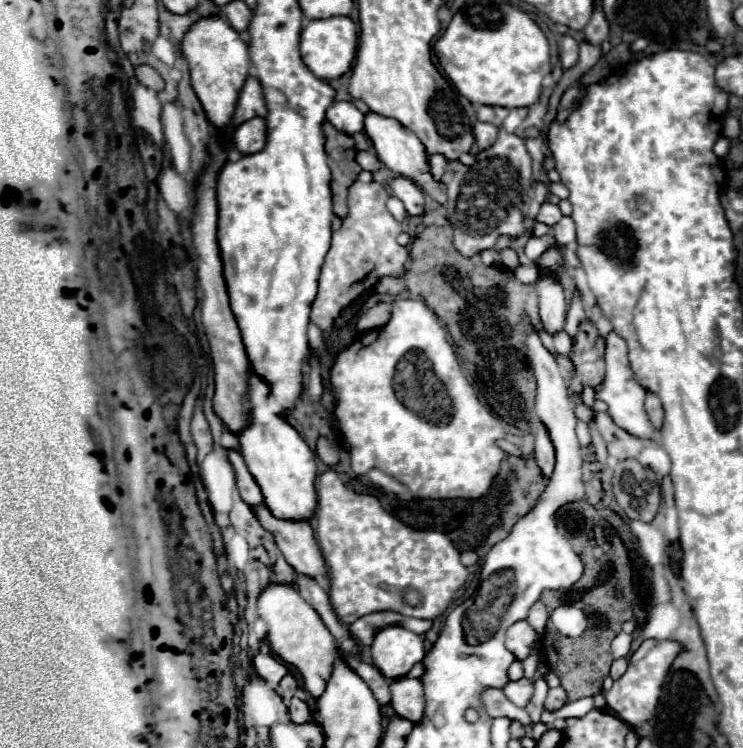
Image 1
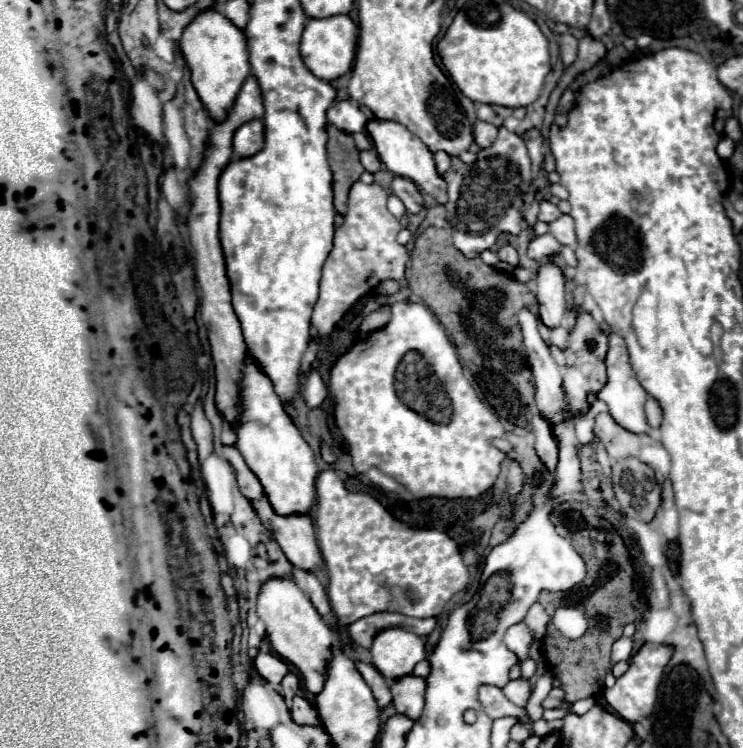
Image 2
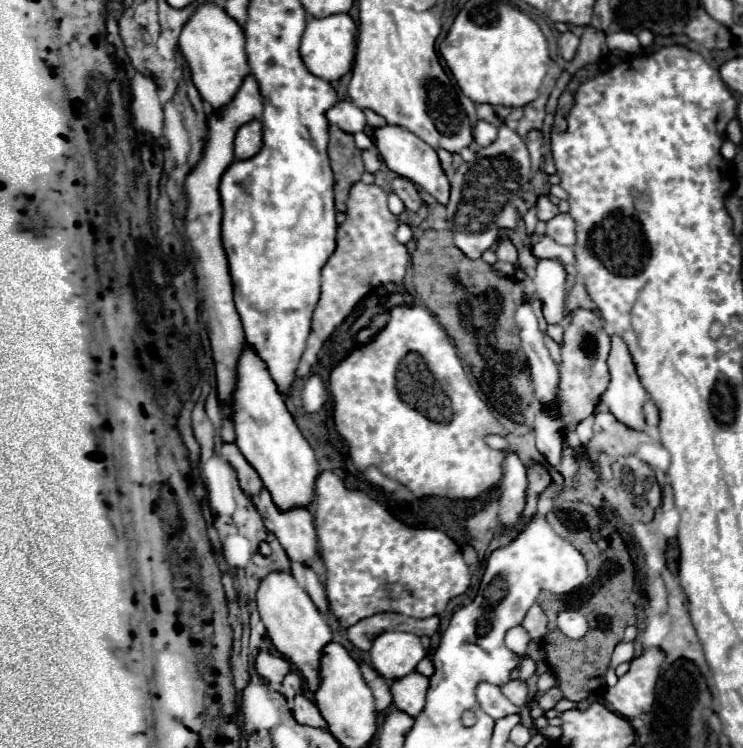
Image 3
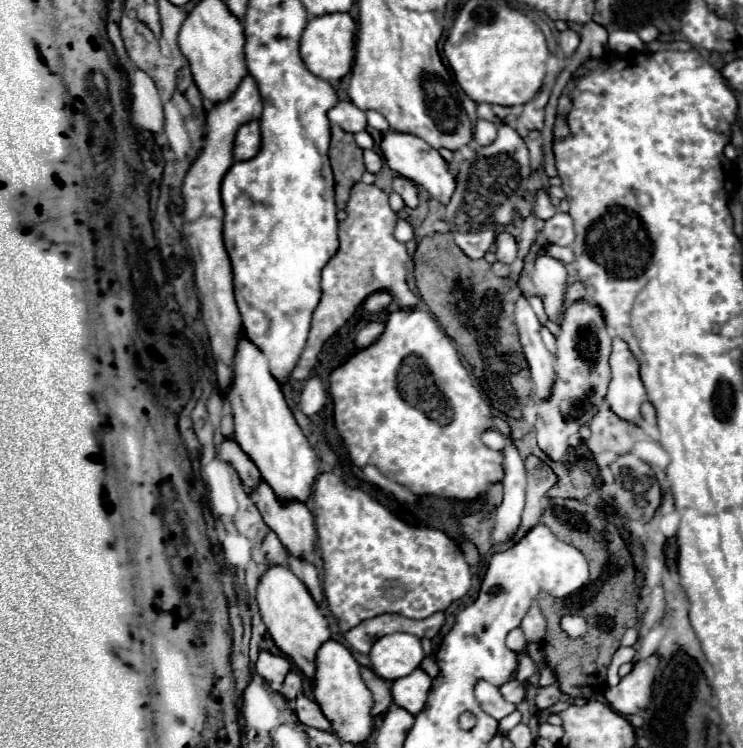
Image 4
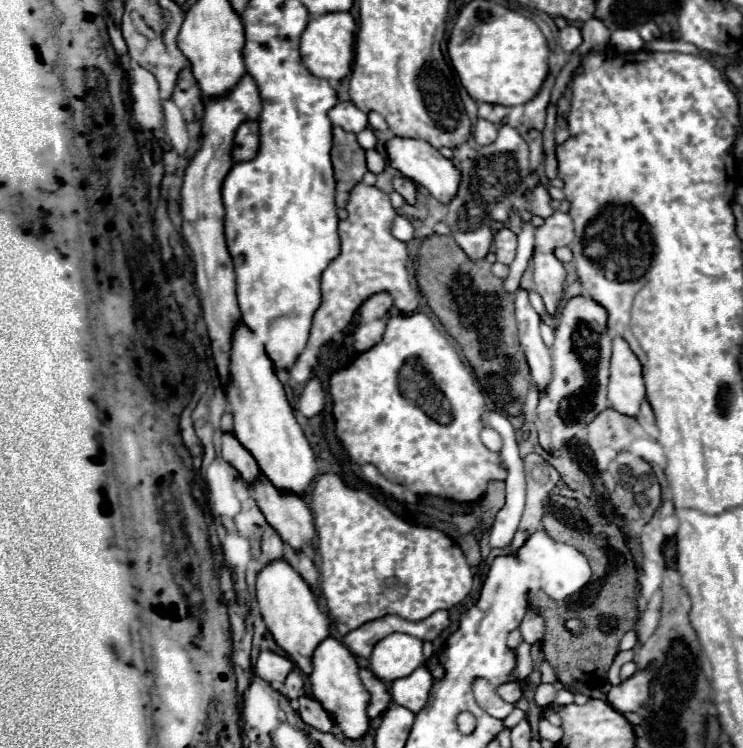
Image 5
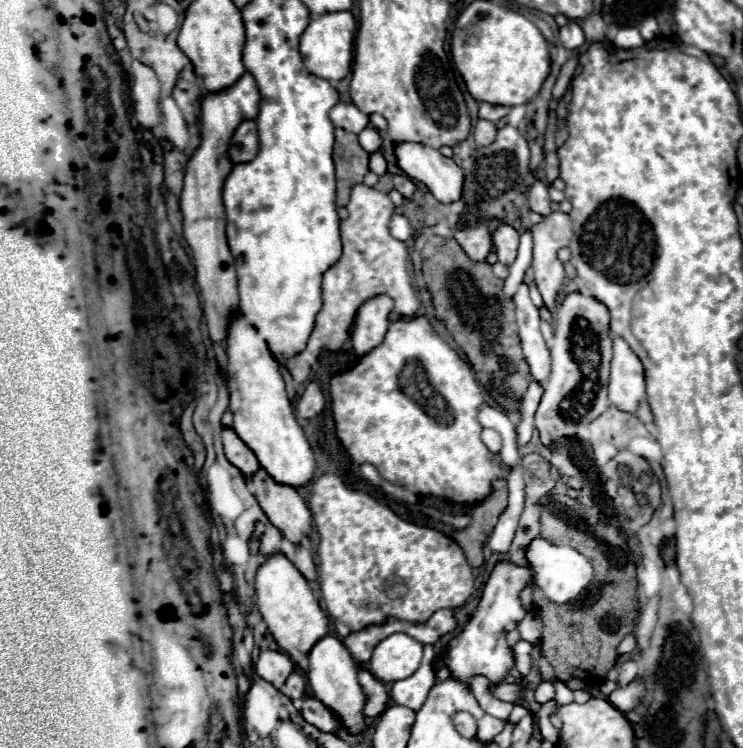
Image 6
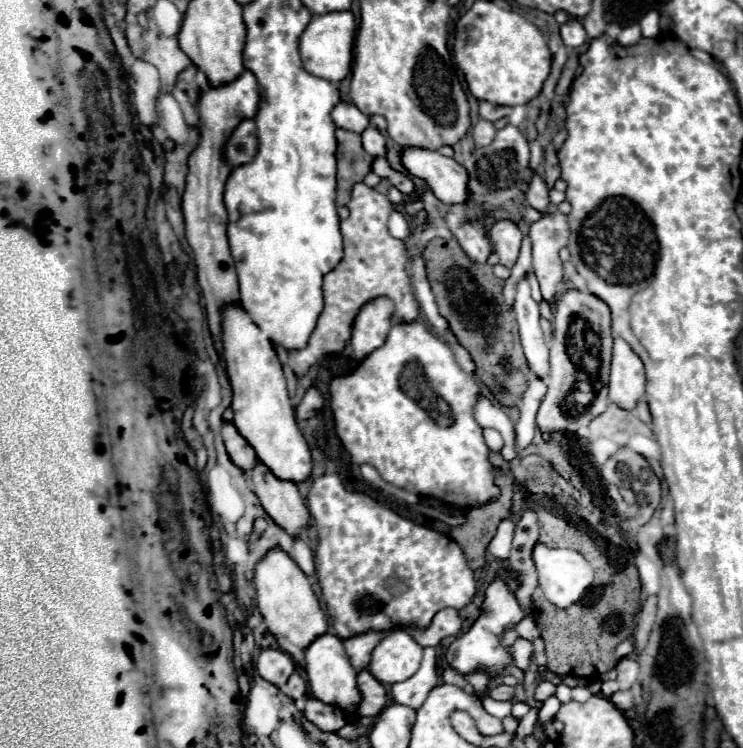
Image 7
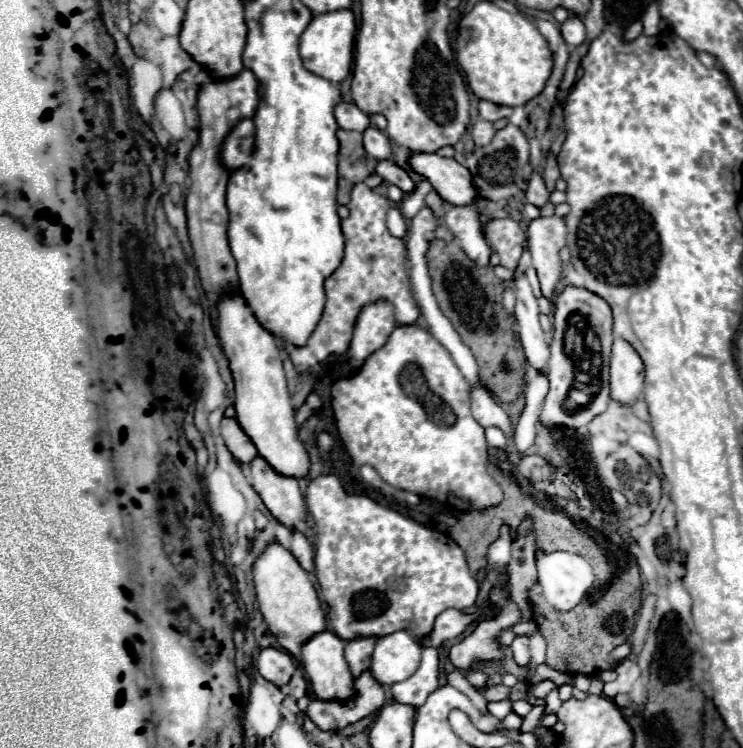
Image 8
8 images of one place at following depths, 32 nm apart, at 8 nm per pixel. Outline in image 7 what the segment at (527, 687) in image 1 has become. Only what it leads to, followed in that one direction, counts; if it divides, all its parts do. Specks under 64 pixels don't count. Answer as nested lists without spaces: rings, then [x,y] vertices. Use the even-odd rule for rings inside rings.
[[[500,684],[500,686],[496,686],[496,688],[492,688],[492,690],[488,690],[488,694],[494,698],[494,700],[512,700],[514,698],[514,686],[504,686],[504,684]]]

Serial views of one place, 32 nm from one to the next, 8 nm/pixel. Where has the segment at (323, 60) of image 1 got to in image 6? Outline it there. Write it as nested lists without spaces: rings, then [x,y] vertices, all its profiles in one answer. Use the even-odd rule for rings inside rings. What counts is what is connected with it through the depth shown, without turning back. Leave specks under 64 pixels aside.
[[[330,12],[314,16],[300,38],[300,54],[310,74],[326,80],[342,80],[350,74],[352,48],[354,48],[356,20],[350,12]]]

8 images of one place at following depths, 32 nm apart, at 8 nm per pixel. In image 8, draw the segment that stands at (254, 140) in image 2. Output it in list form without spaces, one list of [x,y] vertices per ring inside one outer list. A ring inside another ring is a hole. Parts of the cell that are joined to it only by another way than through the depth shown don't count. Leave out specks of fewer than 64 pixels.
[[[242,120],[240,122],[240,136],[236,132],[230,132],[222,146],[222,162],[226,168],[242,168],[252,160],[254,150],[254,122]]]

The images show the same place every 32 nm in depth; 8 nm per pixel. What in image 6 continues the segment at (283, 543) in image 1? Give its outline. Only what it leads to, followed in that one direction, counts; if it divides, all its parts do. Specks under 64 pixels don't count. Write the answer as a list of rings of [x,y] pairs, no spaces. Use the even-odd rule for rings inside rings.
[[[260,468],[260,472],[256,472],[256,476],[252,476],[246,484],[268,520],[282,532],[284,538],[292,544],[302,544],[302,538],[312,534],[312,514],[294,488],[276,484],[264,468]]]

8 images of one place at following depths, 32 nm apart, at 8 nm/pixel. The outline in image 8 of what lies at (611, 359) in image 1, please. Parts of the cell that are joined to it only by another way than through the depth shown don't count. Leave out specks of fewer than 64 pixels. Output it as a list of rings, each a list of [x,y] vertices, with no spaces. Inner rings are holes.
[[[614,338],[612,362],[610,362],[610,398],[632,406],[644,390],[644,362],[634,352],[634,348],[622,340]]]

